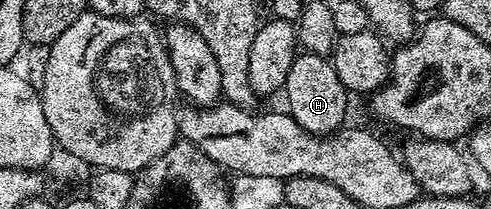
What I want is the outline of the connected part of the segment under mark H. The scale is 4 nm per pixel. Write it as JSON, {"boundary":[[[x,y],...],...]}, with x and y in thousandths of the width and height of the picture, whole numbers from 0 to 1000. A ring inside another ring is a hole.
{"boundary":[[[613,244],[591,316],[591,354],[582,354],[574,459],[587,474],[587,550],[599,565],[599,584],[607,584],[607,603],[615,603],[615,622],[631,641],[664,651],[703,589],[701,531],[709,517],[713,445],[697,411],[674,282],[666,268]]]}

